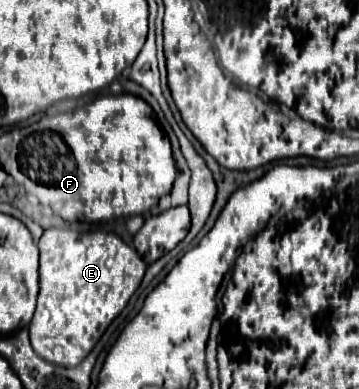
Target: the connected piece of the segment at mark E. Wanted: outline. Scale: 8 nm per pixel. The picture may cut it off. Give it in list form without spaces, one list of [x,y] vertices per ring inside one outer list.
[[[48,228],[44,230],[38,242],[39,257],[39,293],[38,306],[30,322],[30,342],[40,358],[58,366],[78,366],[86,354],[100,340],[108,324],[124,310],[130,296],[142,282],[146,272],[146,262],[140,254],[128,246],[118,234],[94,230],[90,234]]]

